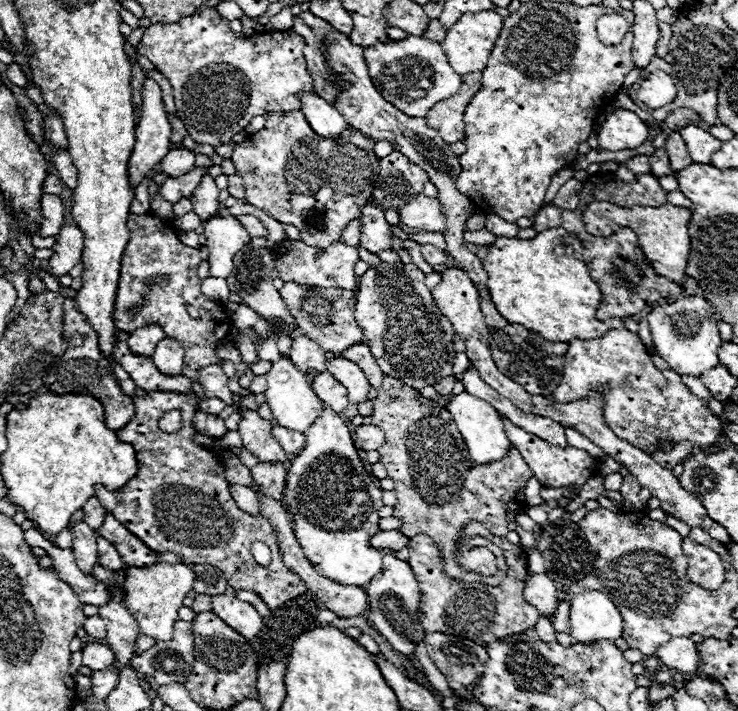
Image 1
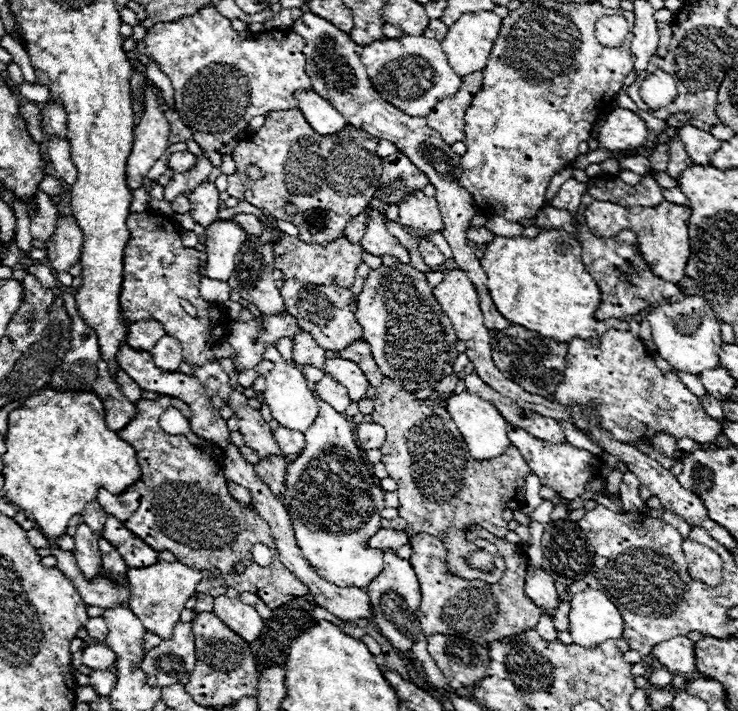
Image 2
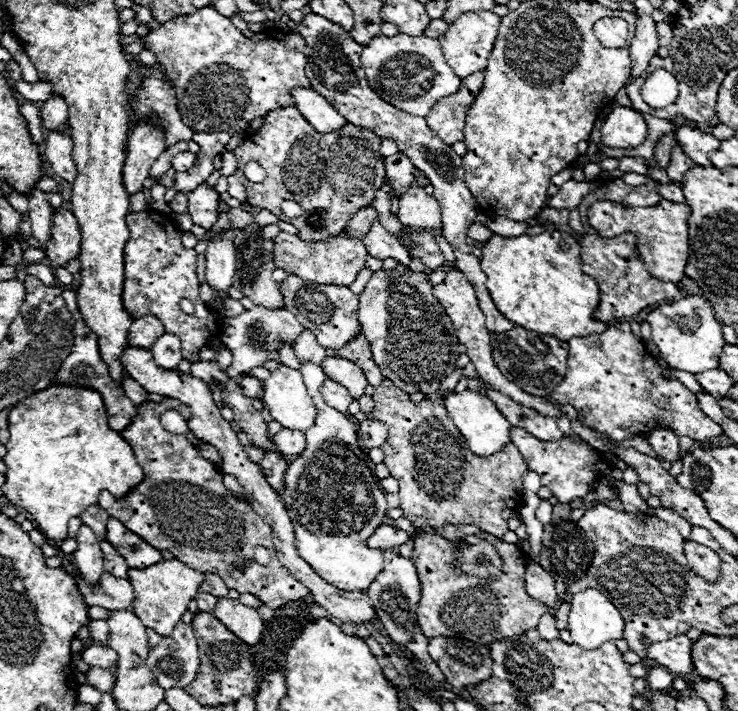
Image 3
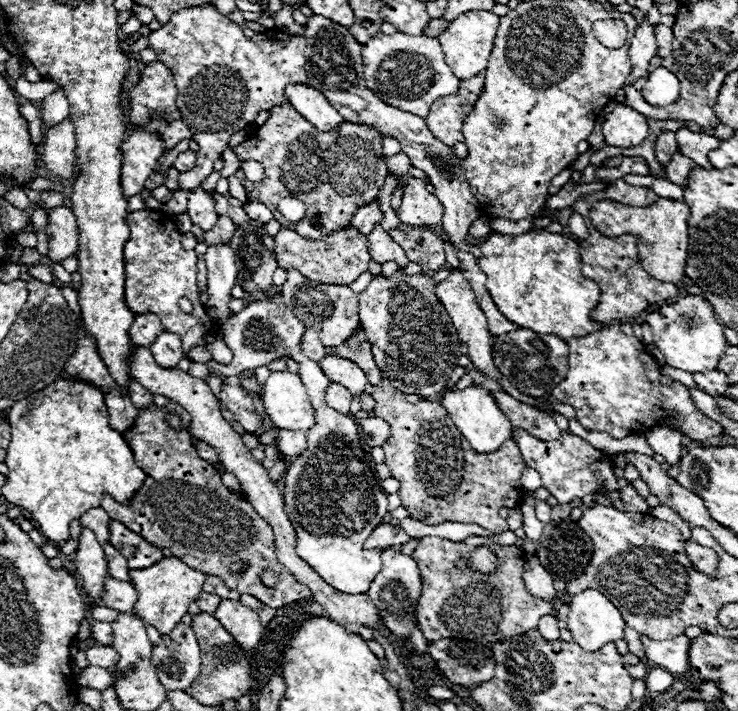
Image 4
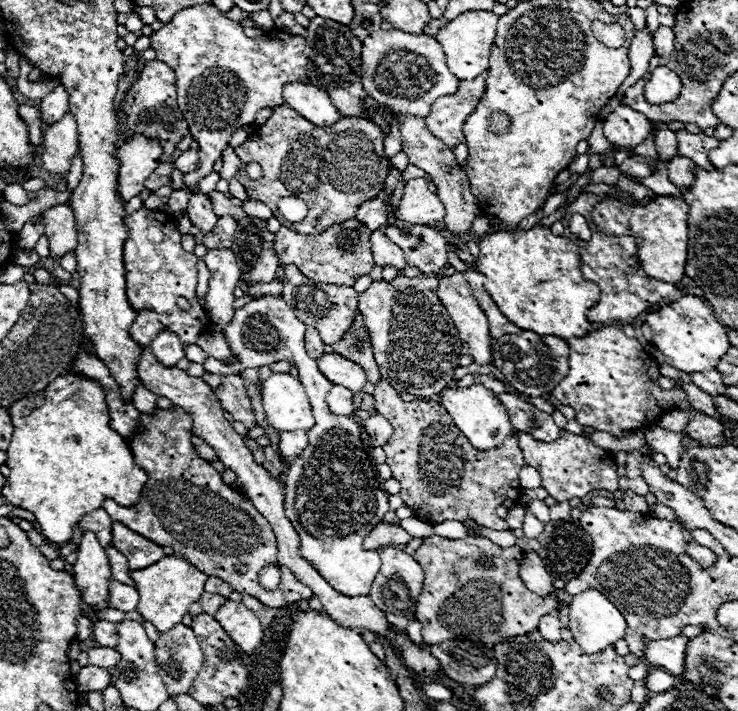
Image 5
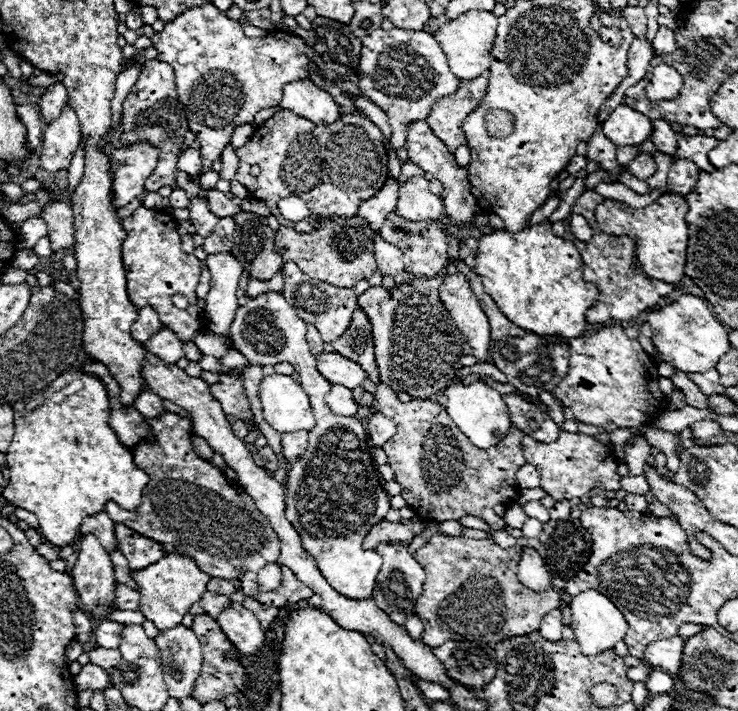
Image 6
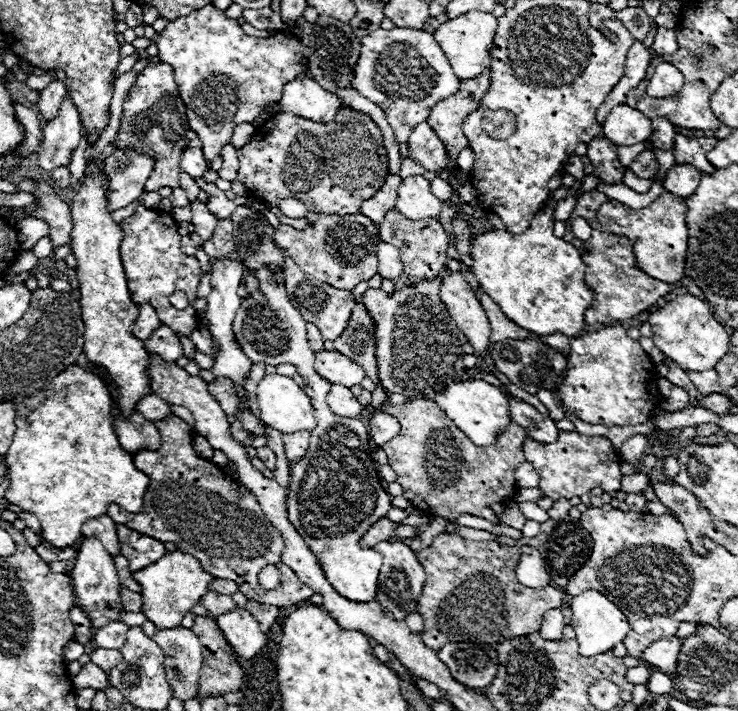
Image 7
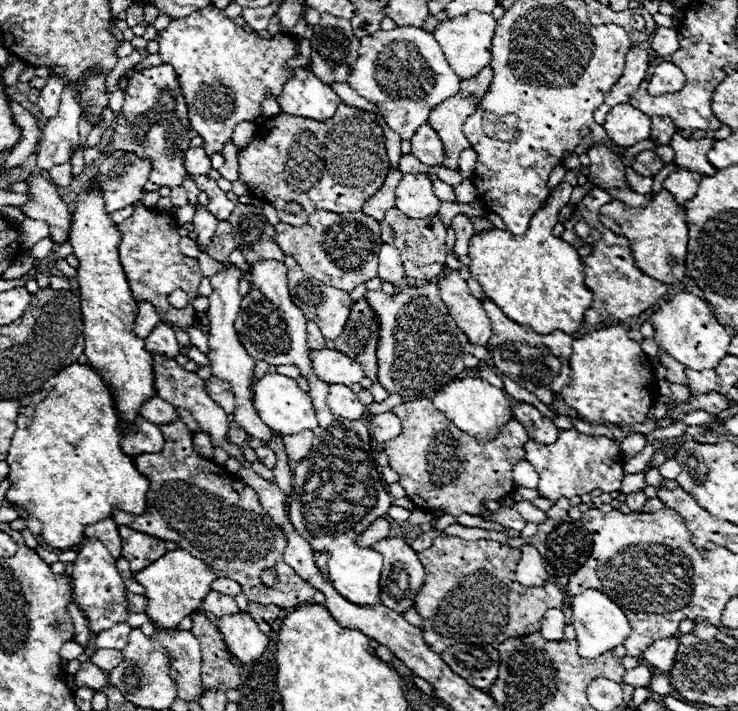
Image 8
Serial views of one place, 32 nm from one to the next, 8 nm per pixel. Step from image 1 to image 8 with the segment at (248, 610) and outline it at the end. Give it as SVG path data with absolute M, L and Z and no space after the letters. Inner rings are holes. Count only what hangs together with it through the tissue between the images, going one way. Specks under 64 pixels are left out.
M246 612L218 618L218 628L230 652L244 664L260 658L268 646L268 636L258 628L254 618Z

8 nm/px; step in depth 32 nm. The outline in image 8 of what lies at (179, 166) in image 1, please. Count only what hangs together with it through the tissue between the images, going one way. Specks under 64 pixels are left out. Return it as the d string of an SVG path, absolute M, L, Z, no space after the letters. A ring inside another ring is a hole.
M204 146L200 148L188 148L184 152L184 168L190 174L206 174L212 166L210 166L210 158L204 152Z

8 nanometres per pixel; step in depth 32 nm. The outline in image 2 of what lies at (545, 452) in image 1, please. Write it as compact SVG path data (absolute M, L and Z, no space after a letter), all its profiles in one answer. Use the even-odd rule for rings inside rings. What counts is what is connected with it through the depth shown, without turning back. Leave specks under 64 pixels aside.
M508 424L506 430L508 430L508 436L510 436L510 442L522 452L524 460L528 462L530 470L540 478L542 486L558 490L560 496L566 498L566 500L574 500L576 496L580 496L584 492L584 486L588 484L588 480L600 476L602 460L592 456L588 450L574 448L568 442L564 442L564 444L550 444L550 442L540 440L540 438L536 438L536 436L526 432L526 430L516 428L512 424Z

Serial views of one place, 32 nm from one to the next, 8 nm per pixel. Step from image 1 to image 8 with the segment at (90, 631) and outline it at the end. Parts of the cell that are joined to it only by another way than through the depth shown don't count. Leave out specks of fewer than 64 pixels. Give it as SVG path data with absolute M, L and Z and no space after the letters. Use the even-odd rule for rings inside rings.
M114 624L108 630L102 630L96 634L96 646L98 648L114 648L114 650L122 650L128 644L128 632L132 628L128 624Z

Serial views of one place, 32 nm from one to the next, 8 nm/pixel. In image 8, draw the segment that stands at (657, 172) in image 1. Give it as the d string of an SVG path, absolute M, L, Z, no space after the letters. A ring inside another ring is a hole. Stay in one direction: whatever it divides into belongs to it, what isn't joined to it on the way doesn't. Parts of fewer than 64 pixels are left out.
M654 116L652 118L652 136L650 136L650 140L656 146L670 146L674 134L676 134L676 126L668 116L662 116L662 118Z

